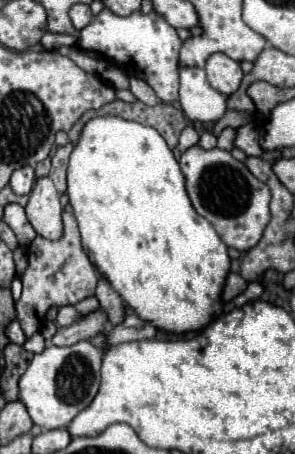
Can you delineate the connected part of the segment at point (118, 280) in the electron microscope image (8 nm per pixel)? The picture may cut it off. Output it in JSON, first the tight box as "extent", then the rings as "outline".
{"extent":[68,116,230,334],"outline":[[[114,116],[92,118],[74,146],[68,164],[68,198],[80,226],[82,246],[98,272],[112,284],[136,316],[160,332],[186,334],[206,328],[224,312],[222,290],[230,272],[228,248],[212,228],[198,216],[184,188],[180,166],[164,138],[152,128]]]}

